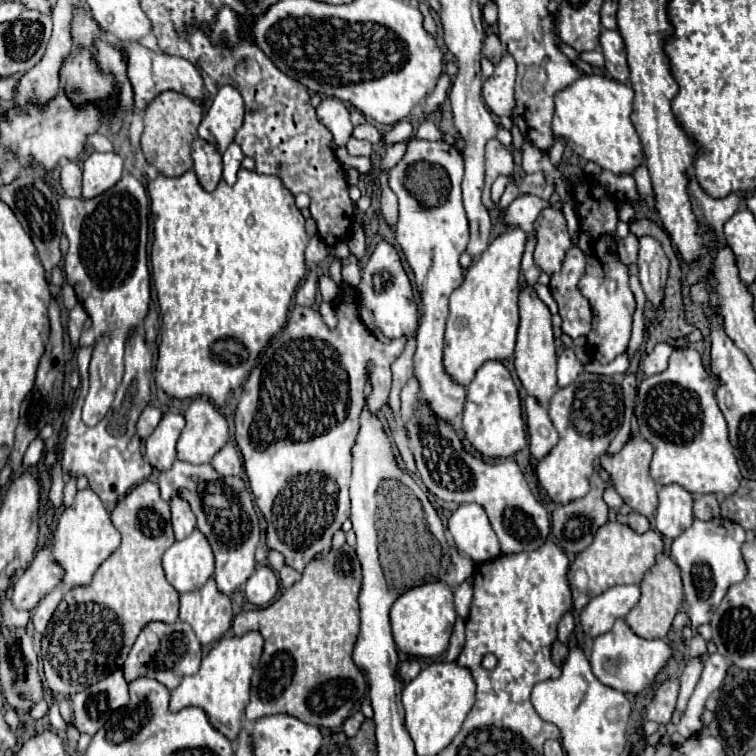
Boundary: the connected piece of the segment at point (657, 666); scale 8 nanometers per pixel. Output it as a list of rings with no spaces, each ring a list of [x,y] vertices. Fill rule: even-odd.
[[[617,619],[609,633],[593,639],[589,663],[593,667],[595,677],[603,685],[609,685],[623,693],[639,693],[653,681],[653,677],[661,671],[661,667],[667,663],[669,657],[671,657],[671,647],[663,639],[651,639],[651,641],[641,639],[629,629],[625,619]]]

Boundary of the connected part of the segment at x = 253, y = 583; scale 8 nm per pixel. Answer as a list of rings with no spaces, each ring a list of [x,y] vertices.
[[[259,565],[245,585],[245,595],[247,595],[249,603],[263,607],[263,605],[271,603],[277,589],[279,589],[279,579],[277,579],[275,571],[269,565]]]

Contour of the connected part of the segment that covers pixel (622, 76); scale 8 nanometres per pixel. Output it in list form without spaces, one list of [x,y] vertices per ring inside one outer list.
[[[601,31],[601,49],[605,57],[605,69],[607,73],[621,83],[629,81],[629,67],[627,67],[627,53],[625,53],[625,43],[619,35],[619,31]]]

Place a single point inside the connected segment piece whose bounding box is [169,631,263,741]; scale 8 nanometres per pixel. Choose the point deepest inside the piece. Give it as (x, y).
(221, 687)

